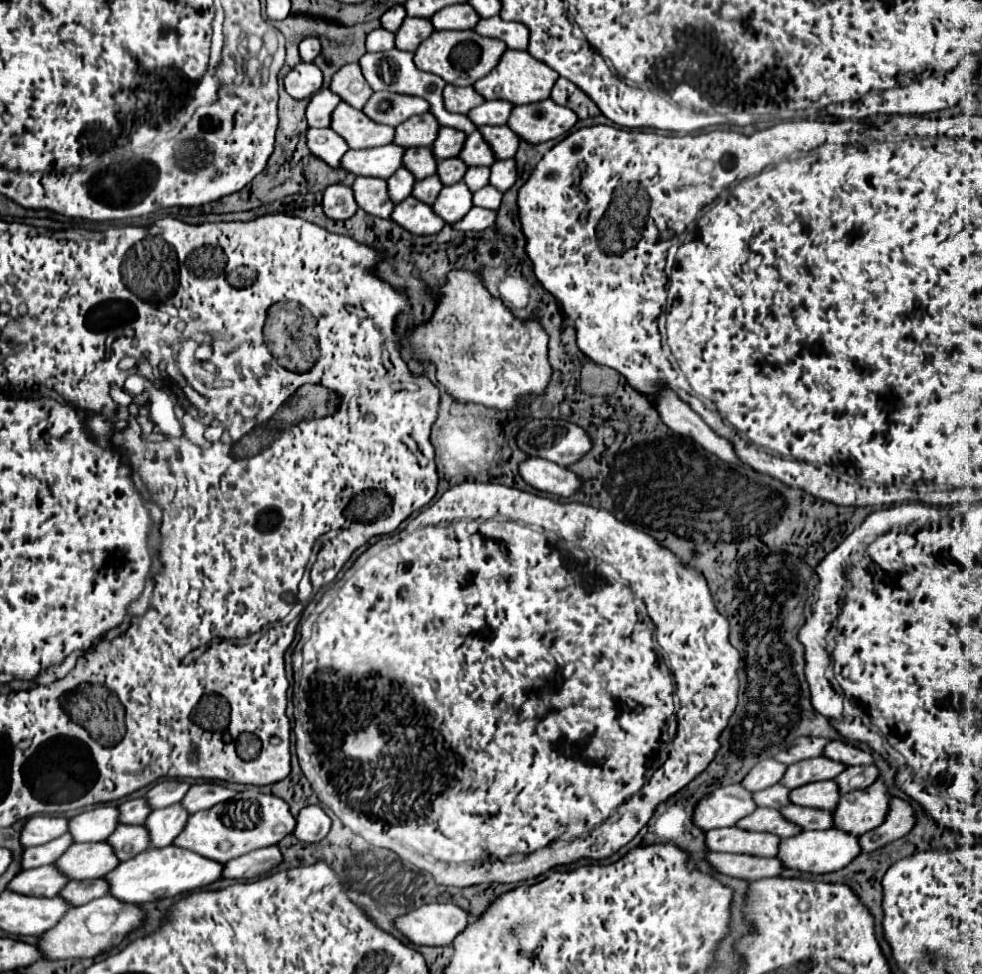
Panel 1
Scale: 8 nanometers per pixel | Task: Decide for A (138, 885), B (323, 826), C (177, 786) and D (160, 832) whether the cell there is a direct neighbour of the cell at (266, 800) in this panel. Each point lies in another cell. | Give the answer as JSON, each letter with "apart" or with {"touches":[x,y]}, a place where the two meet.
{"A":{"touches":[197,853]},"B":{"touches":[294,826]},"C":"apart","D":{"touches":[182,830]}}

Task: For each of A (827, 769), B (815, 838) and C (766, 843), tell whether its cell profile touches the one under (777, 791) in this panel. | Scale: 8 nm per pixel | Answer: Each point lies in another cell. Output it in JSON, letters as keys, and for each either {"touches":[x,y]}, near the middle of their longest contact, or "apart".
{"A":{"touches":[785,786]},"B":"apart","C":"apart"}

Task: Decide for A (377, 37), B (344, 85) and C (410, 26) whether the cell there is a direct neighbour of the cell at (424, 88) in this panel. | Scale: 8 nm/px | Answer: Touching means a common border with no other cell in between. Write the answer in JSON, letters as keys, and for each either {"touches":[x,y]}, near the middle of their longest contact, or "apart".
{"A":{"touches":[380,51]},"B":{"touches":[364,78]},"C":{"touches":[404,50]}}

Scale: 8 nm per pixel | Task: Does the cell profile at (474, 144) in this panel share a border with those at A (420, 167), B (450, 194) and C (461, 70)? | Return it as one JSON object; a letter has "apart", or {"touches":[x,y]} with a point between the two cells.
{"A":"apart","B":"apart","C":"apart"}

